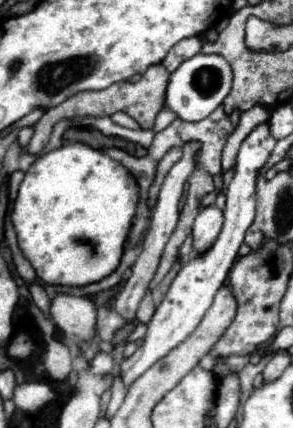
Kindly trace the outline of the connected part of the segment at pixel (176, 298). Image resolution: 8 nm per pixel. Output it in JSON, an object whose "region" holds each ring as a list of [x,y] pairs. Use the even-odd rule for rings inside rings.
{"region":[[[267,122],[259,124],[243,140],[239,154],[237,154],[235,170],[233,170],[235,174],[233,174],[233,180],[227,188],[227,204],[223,210],[223,216],[225,216],[223,230],[221,230],[219,238],[215,240],[215,244],[205,254],[191,256],[191,260],[179,270],[179,274],[171,282],[169,292],[165,294],[163,302],[157,306],[151,322],[147,324],[147,334],[145,334],[141,346],[135,350],[135,354],[131,358],[125,358],[123,364],[119,366],[125,386],[131,386],[147,368],[151,368],[159,358],[163,358],[169,350],[173,350],[177,344],[181,344],[197,328],[197,324],[201,322],[201,318],[209,310],[215,292],[227,282],[229,268],[237,256],[239,246],[243,244],[247,228],[251,226],[251,222],[255,218],[255,200],[257,200],[255,188],[257,188],[259,170],[267,164],[269,154],[273,152],[275,144],[277,144],[277,140],[271,136]]]}

